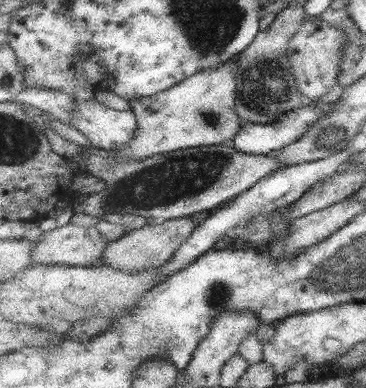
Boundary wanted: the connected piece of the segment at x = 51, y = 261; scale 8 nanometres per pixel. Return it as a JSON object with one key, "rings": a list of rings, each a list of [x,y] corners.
{"rings":[[[69,222],[45,232],[43,238],[37,240],[33,259],[37,264],[93,267],[104,261],[105,252],[111,243],[103,237],[97,226],[83,227]]]}

